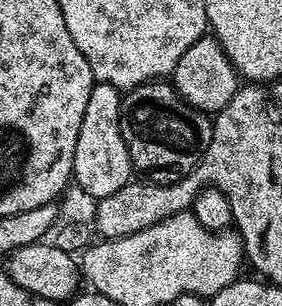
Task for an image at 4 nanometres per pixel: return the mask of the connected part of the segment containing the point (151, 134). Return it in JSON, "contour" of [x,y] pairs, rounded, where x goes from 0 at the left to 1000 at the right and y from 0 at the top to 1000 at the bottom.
{"contour":[[[603,261],[518,265],[507,278],[447,294],[433,307],[433,324],[429,454],[443,454],[465,546],[482,569],[557,605],[603,605],[606,595],[674,565],[706,536],[709,510],[755,454],[752,386],[709,356],[688,356],[681,343],[663,340]]]}

